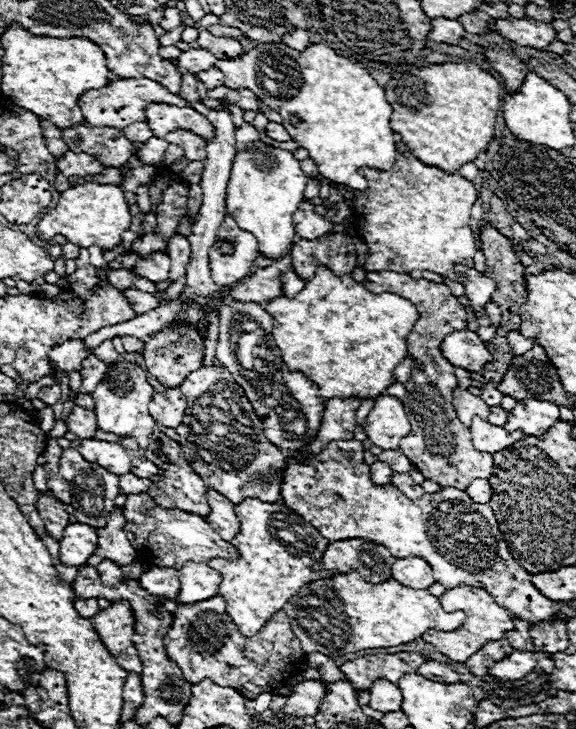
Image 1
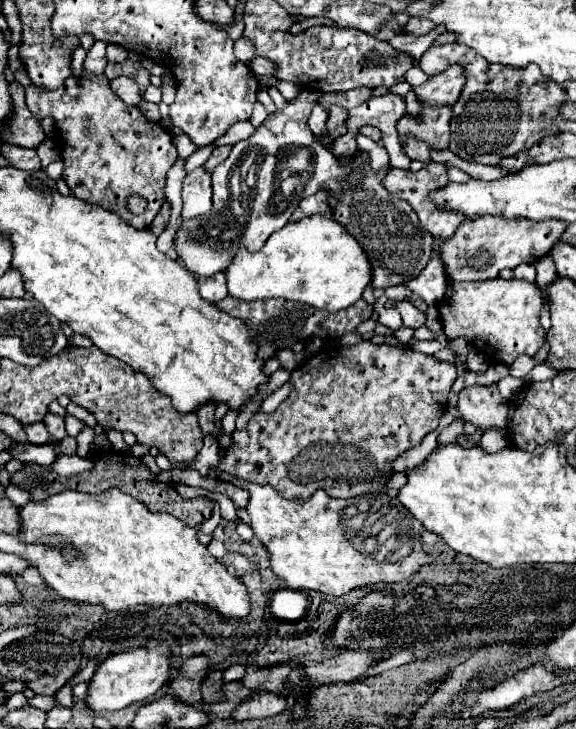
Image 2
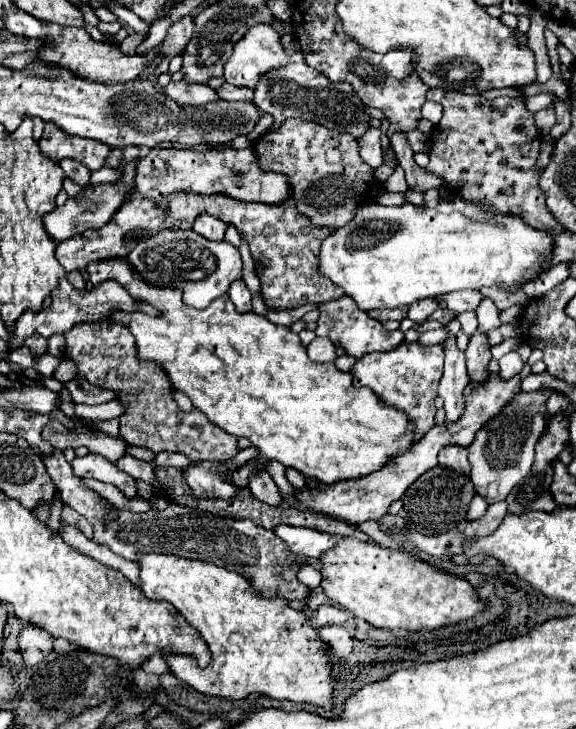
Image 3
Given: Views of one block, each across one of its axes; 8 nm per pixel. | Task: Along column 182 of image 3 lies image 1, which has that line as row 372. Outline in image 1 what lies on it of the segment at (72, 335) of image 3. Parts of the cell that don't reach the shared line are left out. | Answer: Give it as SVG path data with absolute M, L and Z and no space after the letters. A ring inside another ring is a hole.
M368 272L364 286L372 292L392 292L410 300L420 318L414 324L412 332L406 338L408 356L414 358L416 366L406 382L406 396L402 404L408 412L408 420L412 424L412 432L402 440L400 448L412 460L412 464L424 474L426 480L436 482L438 486L452 486L458 490L466 490L468 484L476 478L490 478L494 470L492 454L478 452L472 446L470 428L466 428L452 406L452 392L456 390L454 366L442 356L440 344L444 336L456 330L464 330L467 325L465 307L459 303L444 283L428 282L421 278L412 280L408 274L398 272Z

